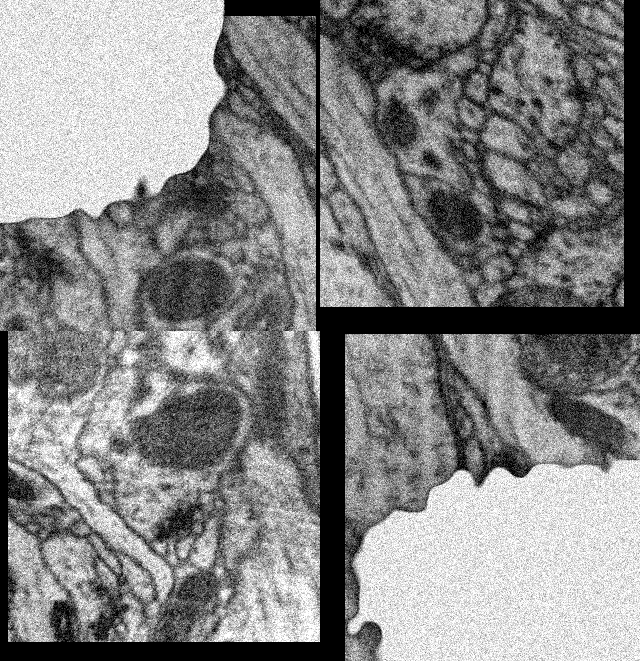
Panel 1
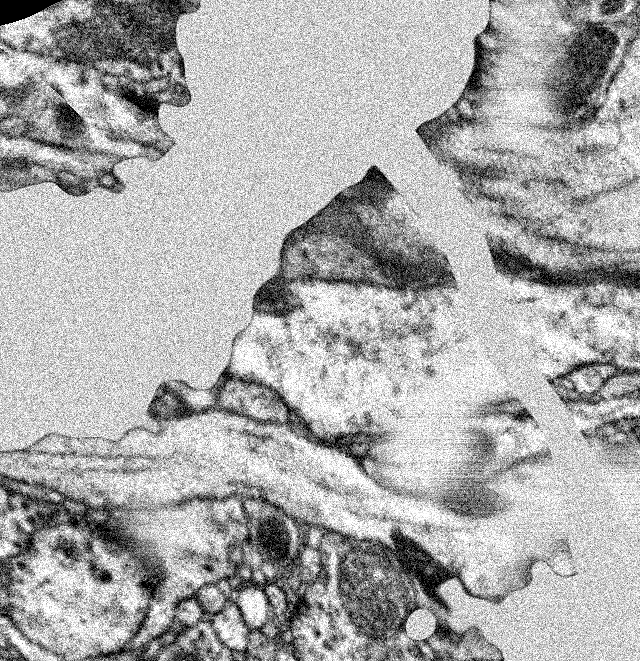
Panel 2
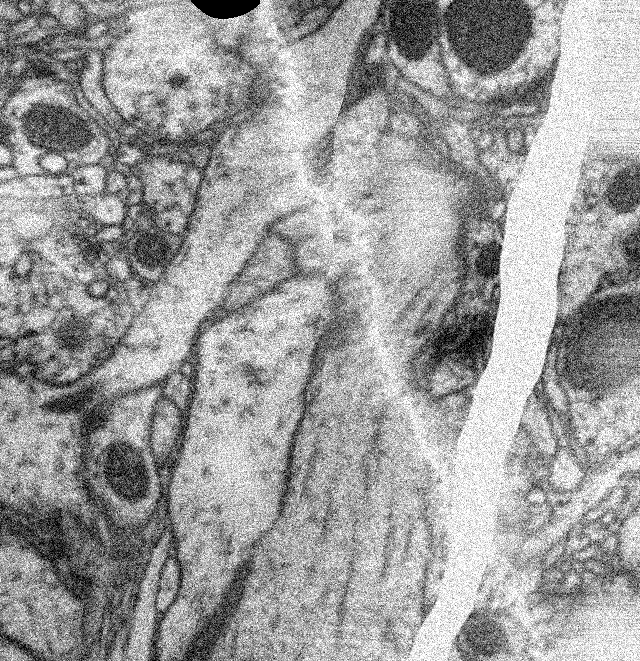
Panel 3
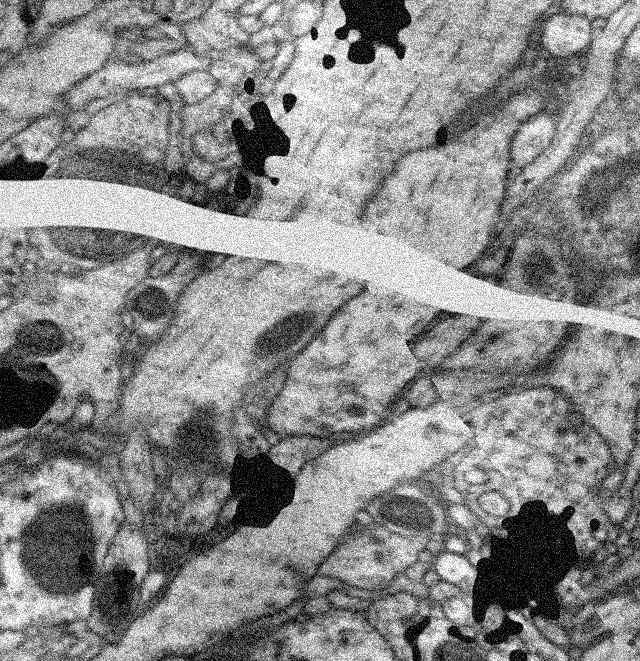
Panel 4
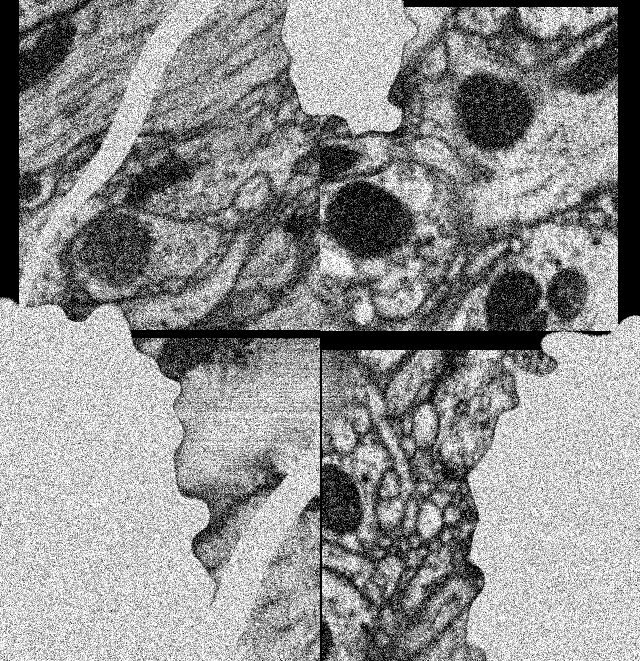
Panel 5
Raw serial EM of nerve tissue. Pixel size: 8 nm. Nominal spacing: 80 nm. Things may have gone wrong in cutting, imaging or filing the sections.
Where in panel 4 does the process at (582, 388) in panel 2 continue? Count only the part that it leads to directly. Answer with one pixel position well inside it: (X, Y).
(530, 139)

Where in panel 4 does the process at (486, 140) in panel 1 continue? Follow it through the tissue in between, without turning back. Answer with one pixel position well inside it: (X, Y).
(463, 610)

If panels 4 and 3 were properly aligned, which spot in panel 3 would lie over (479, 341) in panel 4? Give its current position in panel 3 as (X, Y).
(136, 420)

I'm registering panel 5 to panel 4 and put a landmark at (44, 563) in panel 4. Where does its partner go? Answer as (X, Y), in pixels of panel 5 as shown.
(358, 234)

